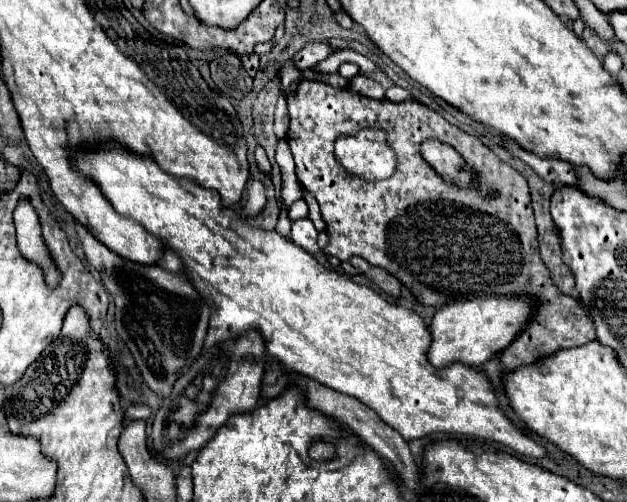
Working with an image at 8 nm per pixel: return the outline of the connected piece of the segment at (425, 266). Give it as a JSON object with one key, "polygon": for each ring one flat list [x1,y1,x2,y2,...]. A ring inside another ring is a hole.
{"polygon":[[315,80,299,82,297,92,287,96,287,108,291,118,287,142,293,150,293,158,297,166,295,172,299,184,309,194,313,194,315,200,319,202,323,220,327,222,327,230,331,238,329,246,325,248,327,254,337,256,339,260,351,260,353,256,359,256,377,268,393,272,393,276,411,292,415,286,415,298,421,304,429,304,429,306,443,306,459,300,471,300,477,296,493,296,493,294,537,296,529,324,523,328,523,332,519,332,519,338,515,338,499,354,499,362,507,370,533,364,535,360,539,360,539,356,549,356,557,350,583,346,595,340,595,326,585,314,585,310,581,308,579,300,565,296,563,292,559,292,559,288,555,288,555,282,551,280,547,266,541,260,537,226,531,208,531,194,525,178,511,164,495,156,491,148,487,148,479,138,449,124,443,116,439,116,435,110,431,110,421,102,395,104,389,102,387,98,371,100,355,90,349,88,335,90,329,84],[367,126,385,128,391,140,391,148,399,158,397,172,389,180,379,180,379,182,361,180,353,174,347,174,335,160,333,138,345,132,355,134],[427,138,441,140,443,144,449,144,457,152,461,152,467,168,473,170,473,182,469,188,457,188,453,184,447,184,431,168,431,164,423,160,419,148,421,142,425,142]]}

